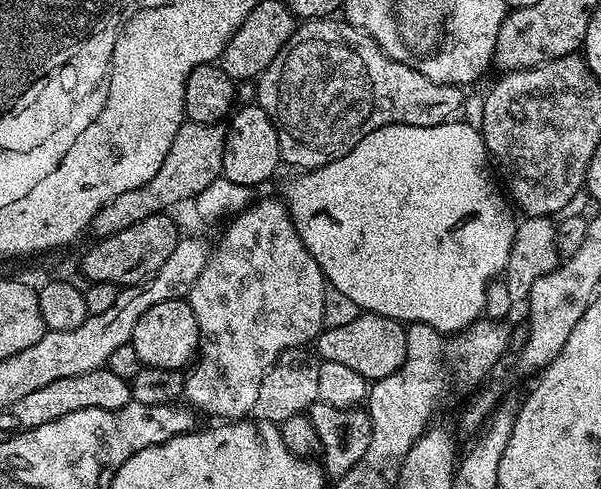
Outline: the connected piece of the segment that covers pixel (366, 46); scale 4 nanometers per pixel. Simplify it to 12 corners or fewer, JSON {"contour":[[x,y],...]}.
{"contour":[[336,17],[255,82],[281,161],[317,170],[384,126],[440,126],[427,80]]}

